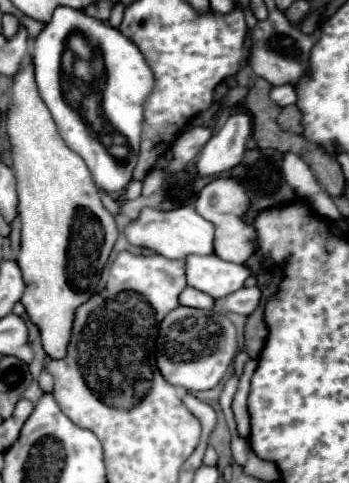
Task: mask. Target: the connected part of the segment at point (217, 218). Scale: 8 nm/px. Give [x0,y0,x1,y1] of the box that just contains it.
[194,178,256,264]

